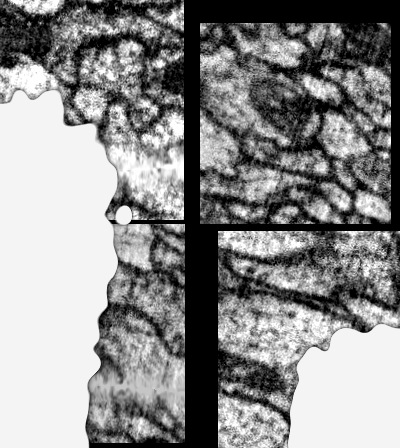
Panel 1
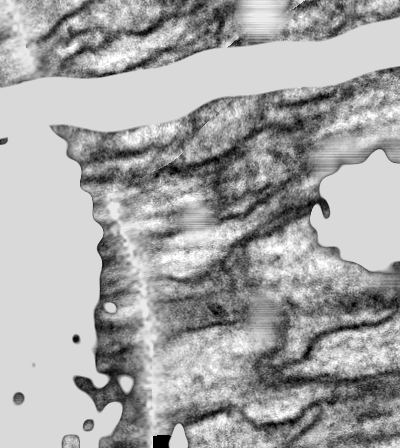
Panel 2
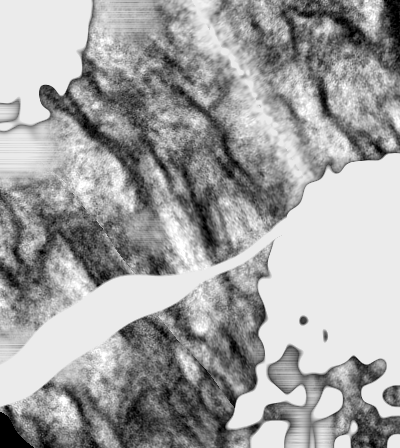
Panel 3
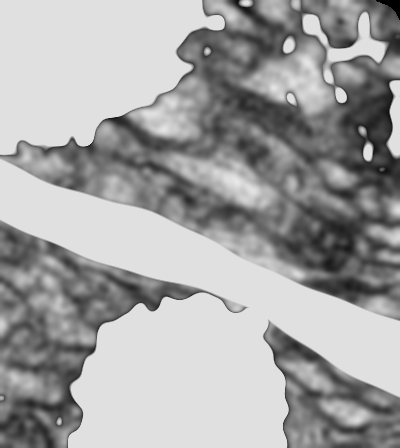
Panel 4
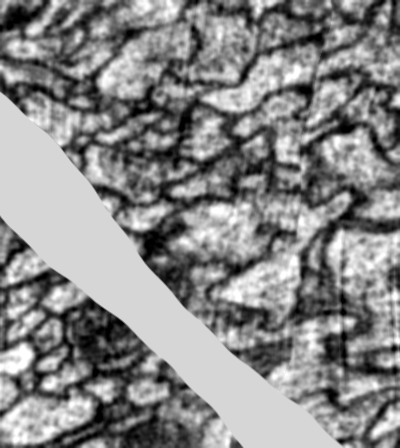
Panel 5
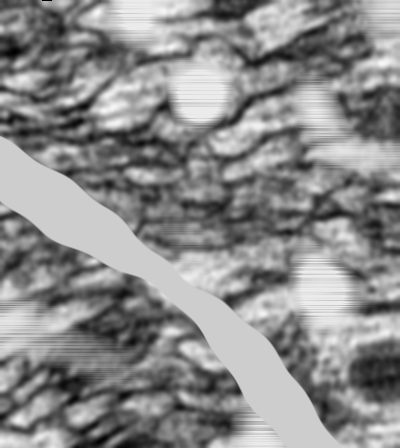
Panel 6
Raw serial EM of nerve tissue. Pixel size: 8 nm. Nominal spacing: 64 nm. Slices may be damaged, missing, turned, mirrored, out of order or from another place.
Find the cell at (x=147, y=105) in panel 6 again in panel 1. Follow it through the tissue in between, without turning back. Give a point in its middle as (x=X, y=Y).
(x=147, y=371)

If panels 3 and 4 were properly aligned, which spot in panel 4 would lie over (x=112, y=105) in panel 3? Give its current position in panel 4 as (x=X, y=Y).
(x=100, y=143)

